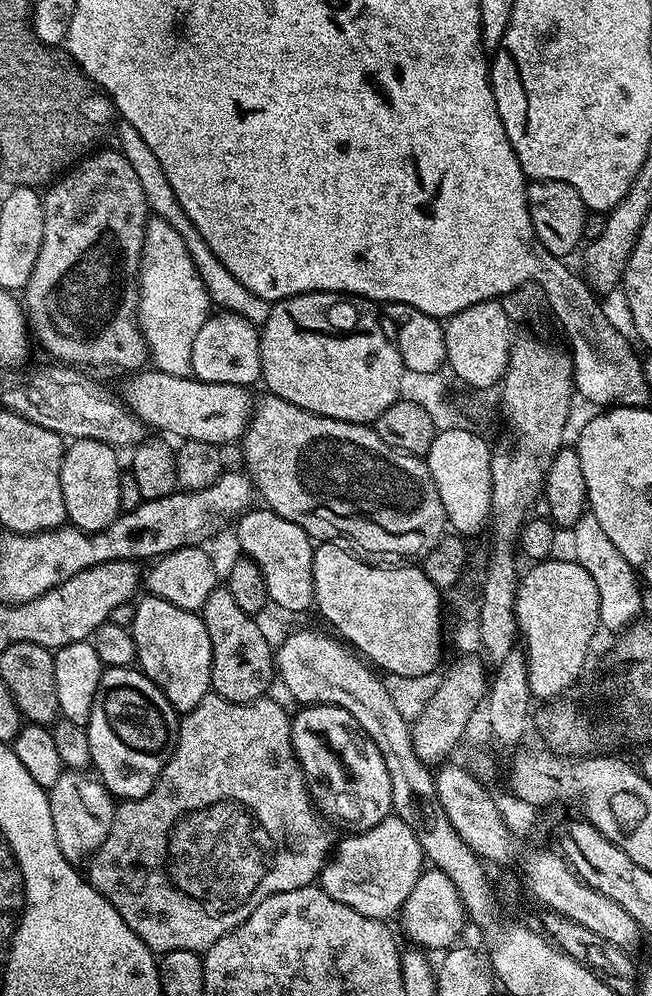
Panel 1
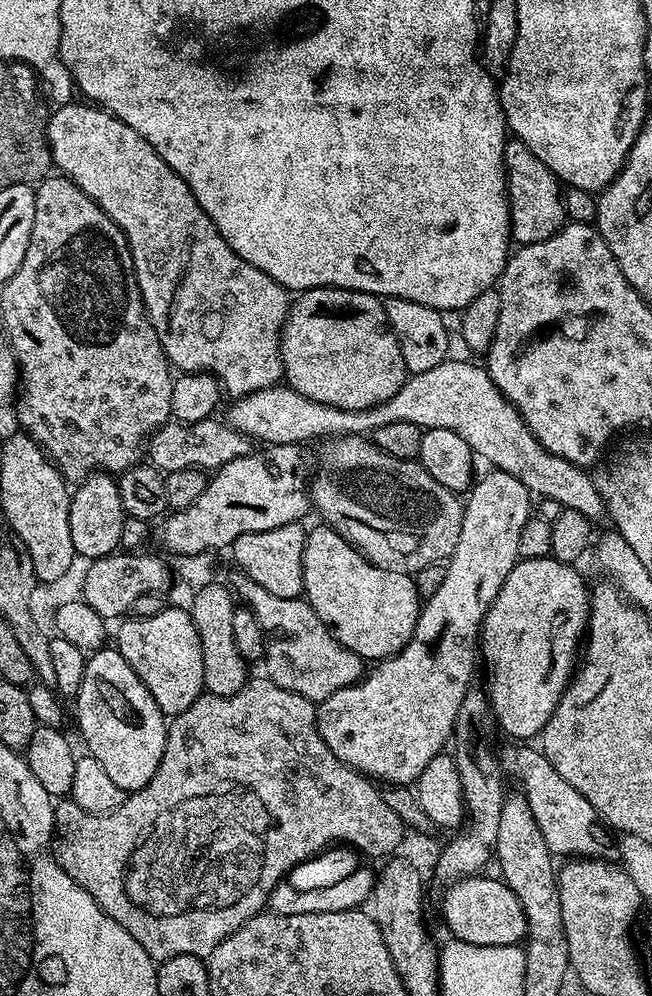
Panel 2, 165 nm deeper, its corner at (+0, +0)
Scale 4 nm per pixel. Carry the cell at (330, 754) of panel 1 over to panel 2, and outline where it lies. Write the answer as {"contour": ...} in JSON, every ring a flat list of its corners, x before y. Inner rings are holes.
{"contour":[[488,470,481,480,479,477,467,493,462,534,458,534,458,546,446,561,442,586,438,586,435,594,423,601,410,642,406,642,401,652,369,667,355,684,334,690,330,698,316,704,316,725,326,746,330,746,336,757,349,764,355,772,363,772,376,782,385,780,383,783,388,786,412,786,422,770,426,770,430,758,445,751,444,743,453,739,456,730,462,698,466,698,468,689,474,684,472,671,476,664,478,668,480,625,484,622,488,607,494,598,498,598,498,590,502,590,506,574,510,574,516,561,521,559,518,537,522,534,522,526,526,526,530,519,533,508,534,500,528,488,509,472]]}

